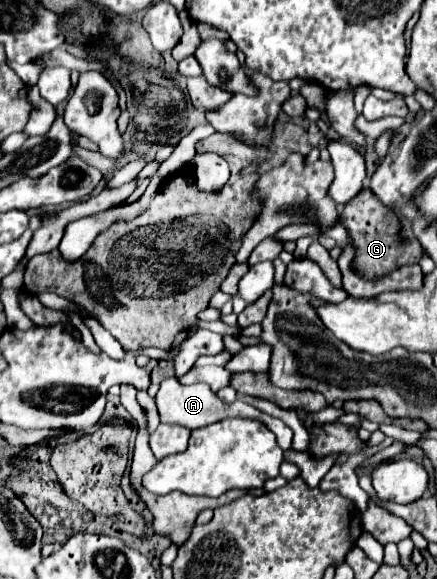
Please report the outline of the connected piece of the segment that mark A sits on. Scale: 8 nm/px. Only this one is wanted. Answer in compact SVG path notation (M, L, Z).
M169 377L161 383L161 389L157 393L157 409L159 409L159 419L161 423L177 423L177 425L183 425L183 427L189 427L189 429L197 429L197 427L205 427L209 423L215 423L215 421L221 421L225 417L251 417L251 419L261 419L277 437L277 443L281 445L281 449L289 449L291 447L291 437L293 437L293 431L281 421L281 419L275 419L251 405L247 405L245 401L237 399L235 403L227 405L223 403L211 389L209 385L205 383L193 383L193 385L181 385L179 377Z

